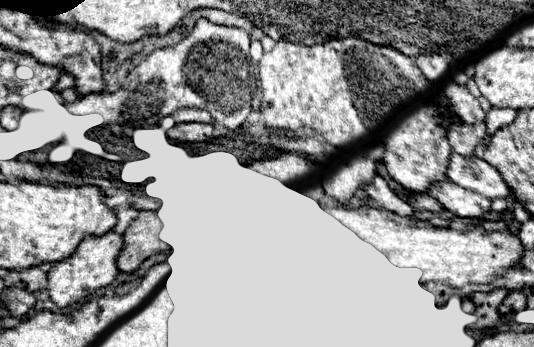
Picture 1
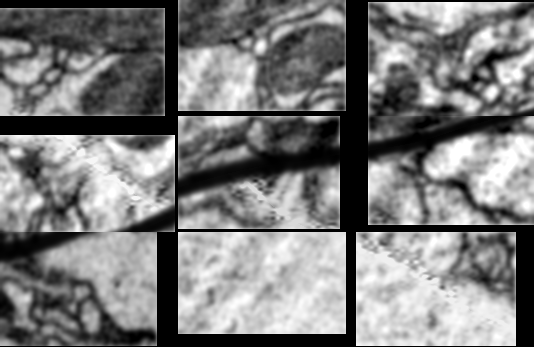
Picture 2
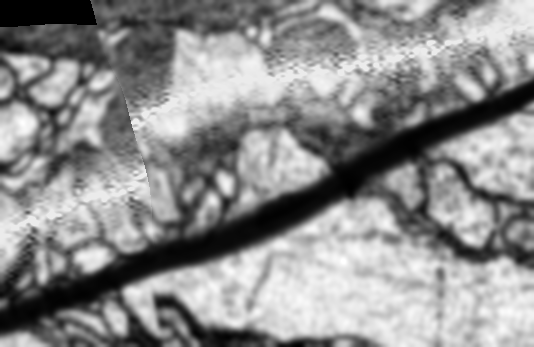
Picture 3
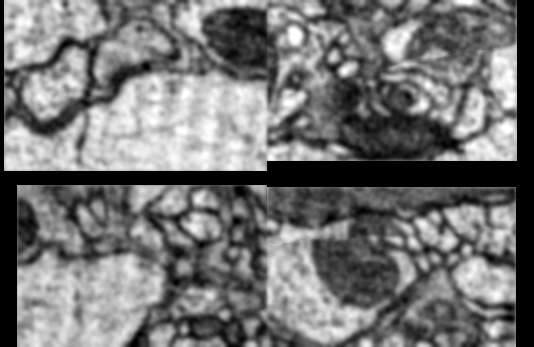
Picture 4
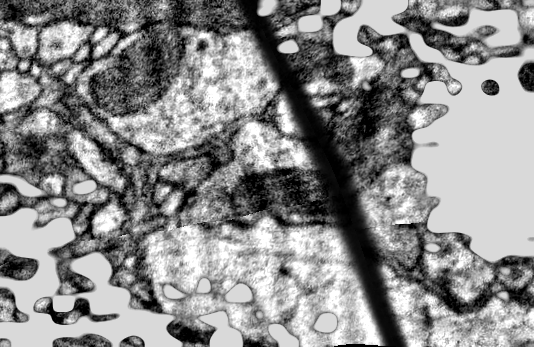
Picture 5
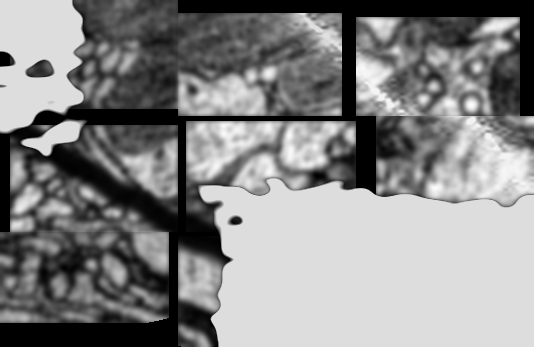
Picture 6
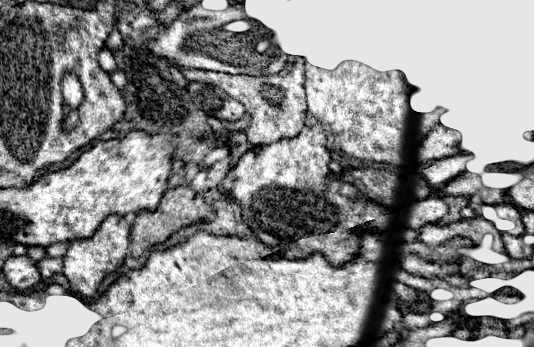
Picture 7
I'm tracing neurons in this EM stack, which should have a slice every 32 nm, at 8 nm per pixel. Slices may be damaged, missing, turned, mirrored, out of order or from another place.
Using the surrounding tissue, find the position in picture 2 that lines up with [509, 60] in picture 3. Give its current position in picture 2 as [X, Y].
[513, 82]

